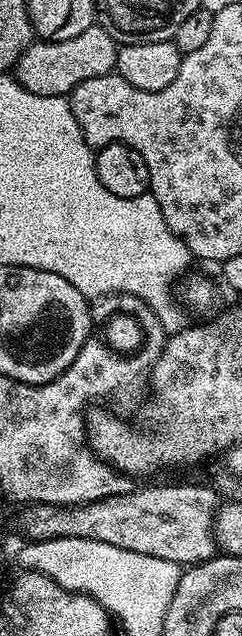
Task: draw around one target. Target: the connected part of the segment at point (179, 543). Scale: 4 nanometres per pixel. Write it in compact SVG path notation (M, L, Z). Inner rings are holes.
M168 483L165 487L142 487L133 489L124 495L115 495L108 497L102 501L94 501L87 503L81 507L55 507L49 503L33 503L25 506L24 511L20 515L20 527L24 530L24 539L28 541L35 541L38 539L57 539L58 537L86 537L90 541L106 541L106 545L118 545L118 549L130 549L130 553L146 553L146 557L162 557L166 561L174 561L181 565L191 565L194 563L204 563L207 559L211 559L213 555L217 554L218 548L216 546L216 532L214 530L216 525L216 512L221 506L222 499L216 496L216 491L212 487L199 487L196 483Z

